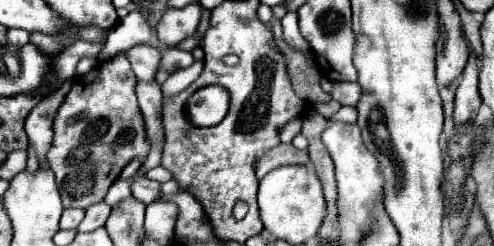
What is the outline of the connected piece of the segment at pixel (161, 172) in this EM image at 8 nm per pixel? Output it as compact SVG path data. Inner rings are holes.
M158 165L158 167L150 169L150 171L146 173L146 177L148 177L148 179L154 179L154 181L158 181L158 183L166 183L166 181L170 181L170 179L172 179L172 173Z

